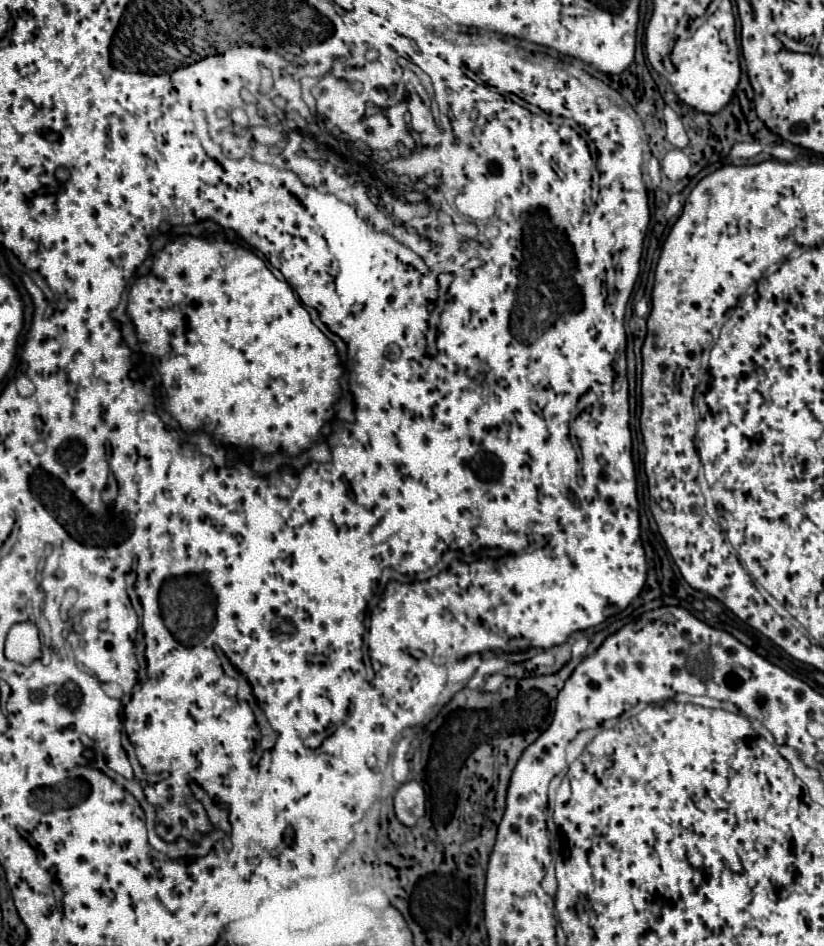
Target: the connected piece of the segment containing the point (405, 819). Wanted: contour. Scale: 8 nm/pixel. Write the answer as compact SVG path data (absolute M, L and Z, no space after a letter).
M407 781L395 791L395 815L397 819L411 827L425 813L425 791L417 781Z

